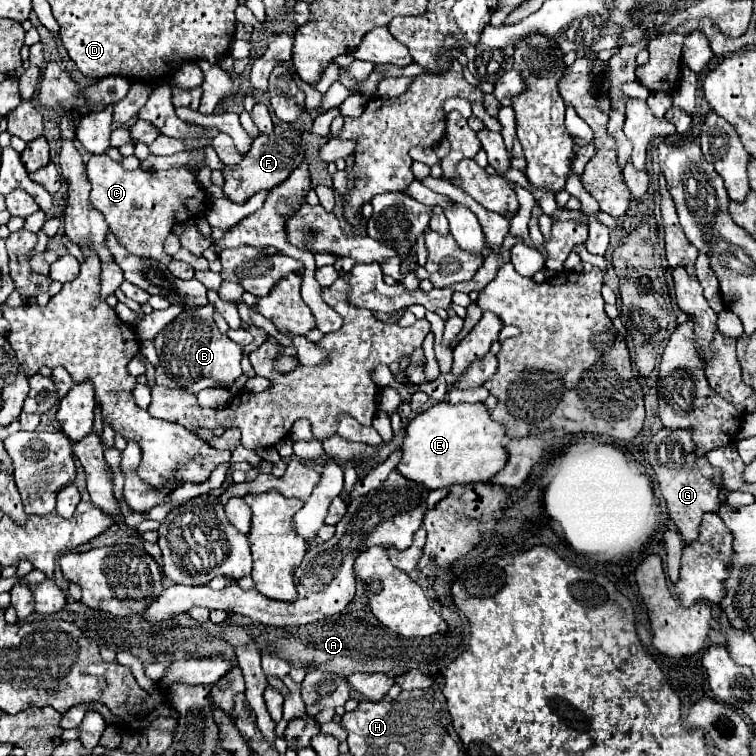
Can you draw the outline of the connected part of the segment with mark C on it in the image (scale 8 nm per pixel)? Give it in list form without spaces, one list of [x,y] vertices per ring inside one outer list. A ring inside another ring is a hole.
[[[93,155],[87,163],[91,181],[91,205],[105,215],[109,229],[129,253],[151,257],[169,263],[171,257],[163,251],[163,241],[175,223],[197,219],[207,207],[207,193],[195,181],[195,171],[189,167],[173,167],[167,171],[127,171],[107,155]]]

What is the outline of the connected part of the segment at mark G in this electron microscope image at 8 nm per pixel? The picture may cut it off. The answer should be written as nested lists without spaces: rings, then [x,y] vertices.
[[[663,427],[659,433],[655,433],[651,437],[651,441],[647,445],[647,453],[649,453],[649,463],[655,471],[661,495],[667,501],[669,515],[675,521],[675,525],[679,527],[685,543],[691,543],[691,541],[695,541],[695,537],[699,533],[701,515],[709,513],[709,511],[719,511],[721,499],[719,499],[719,489],[713,485],[713,481],[709,481],[707,477],[703,477],[697,471],[695,453],[683,451],[685,443],[693,443],[691,431],[687,431],[687,429],[671,431],[671,429]]]

